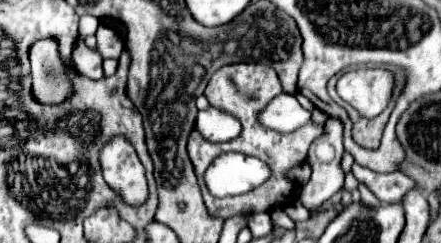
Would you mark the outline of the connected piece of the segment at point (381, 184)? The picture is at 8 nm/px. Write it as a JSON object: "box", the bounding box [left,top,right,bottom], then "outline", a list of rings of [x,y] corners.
{"box":[352,163,416,203],"outline":[[[358,163],[352,165],[352,173],[358,181],[366,183],[368,189],[382,201],[382,203],[398,203],[404,195],[416,185],[412,179],[406,179],[402,173],[378,173]]]}

